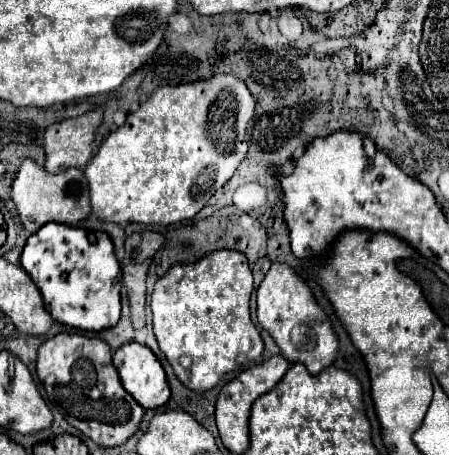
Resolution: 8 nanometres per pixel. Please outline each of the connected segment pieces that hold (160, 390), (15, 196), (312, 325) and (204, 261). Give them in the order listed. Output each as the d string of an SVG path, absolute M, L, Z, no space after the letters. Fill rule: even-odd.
M129 341L113 353L113 363L121 375L123 387L145 409L161 407L169 401L171 391L165 371L147 345Z
M33 159L23 161L23 165L13 181L13 187L11 187L11 199L15 201L15 205L19 209L19 219L29 233L35 233L49 221L77 225L91 213L89 183L87 183L83 169L71 167L63 173L53 175L53 173L45 171L43 165L37 165Z
M273 263L257 289L257 321L291 363L303 363L313 375L329 367L337 355L339 343L329 317L317 305L309 285L285 263Z
M217 249L203 255L195 263L173 265L169 271L157 279L155 291L151 295L153 311L153 331L159 341L161 351L171 363L179 381L193 391L213 389L219 379L237 367L237 361L257 361L263 355L263 341L249 315L249 299L253 291L253 275L247 265L247 257L235 249ZM181 355L191 355L193 365L183 369L179 363Z

